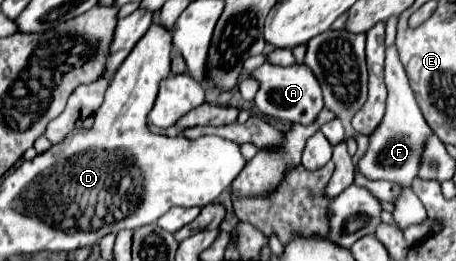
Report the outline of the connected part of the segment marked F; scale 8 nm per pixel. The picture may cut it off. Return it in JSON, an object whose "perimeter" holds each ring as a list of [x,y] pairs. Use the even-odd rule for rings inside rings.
{"perimeter":[[[395,45],[387,49],[387,59],[385,59],[385,85],[387,85],[387,107],[385,107],[385,117],[377,125],[377,129],[369,135],[369,145],[365,155],[357,161],[357,171],[367,177],[367,179],[387,179],[395,181],[401,185],[411,185],[413,177],[417,175],[421,167],[421,157],[425,151],[427,139],[433,135],[431,127],[423,119],[413,91],[409,87],[405,69],[399,61]]]}

